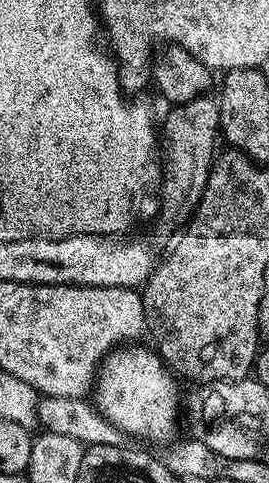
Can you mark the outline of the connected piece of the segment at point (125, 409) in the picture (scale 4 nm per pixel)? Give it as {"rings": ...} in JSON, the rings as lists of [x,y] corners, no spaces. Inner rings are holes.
{"rings":[[[121,345],[104,358],[94,384],[94,406],[125,436],[149,439],[159,445],[171,444],[176,422],[182,419],[181,384],[155,350],[136,346],[140,345]]]}

